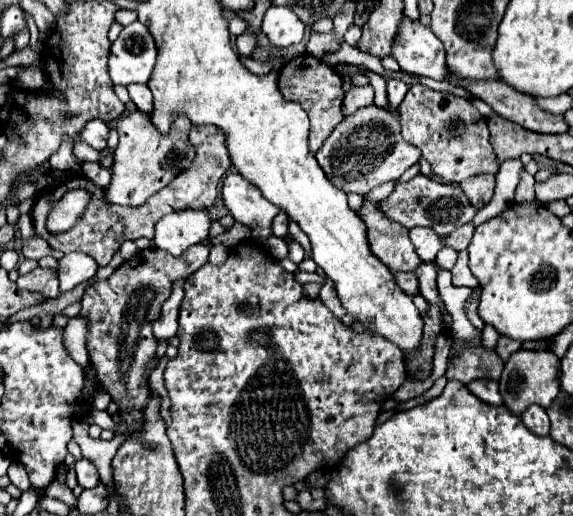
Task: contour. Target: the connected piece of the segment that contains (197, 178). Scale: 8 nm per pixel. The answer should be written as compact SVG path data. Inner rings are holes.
M192 125L190 129L190 141L196 149L196 157L194 157L194 165L190 169L186 169L184 173L178 173L164 189L160 189L160 193L152 195L144 205L140 207L122 207L122 205L112 205L108 201L104 201L104 189L100 189L98 185L92 185L92 181L88 181L84 175L70 175L68 181L54 185L48 191L38 193L38 199L32 207L32 219L34 219L34 229L36 233L42 233L42 237L48 241L50 247L62 251L62 253L70 253L70 251L82 251L90 257L96 259L96 263L108 265L114 251L120 247L120 241L134 241L140 237L146 239L154 239L154 225L156 221L160 221L160 217L164 217L166 213L176 213L180 209L210 209L216 195L218 195L218 183L224 177L224 173L228 171L230 163L230 153L226 147L226 137L224 133L220 133L220 129L216 129L214 125ZM74 187L82 187L88 189L92 193L92 201L86 207L84 215L78 219L78 223L64 233L48 233L46 225L46 213L52 207L54 201L58 201L66 189L74 189Z

